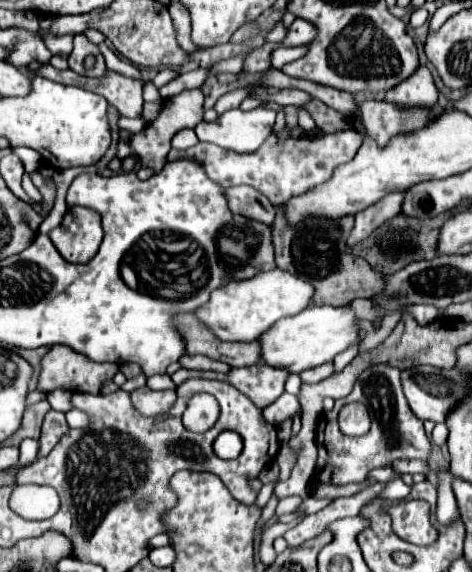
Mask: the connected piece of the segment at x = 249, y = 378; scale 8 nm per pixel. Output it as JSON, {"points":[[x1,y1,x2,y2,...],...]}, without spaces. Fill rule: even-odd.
{"points":[[254,364,246,368,232,368,228,374,218,374,218,372,202,372,202,370,186,370,180,368,178,372,172,374,174,384,182,384,188,378,212,378,212,380,222,380,238,388,244,396,248,396,258,408,266,408,272,404,282,392,284,392,284,382,290,372,282,372,282,368,274,368,268,364]]}

